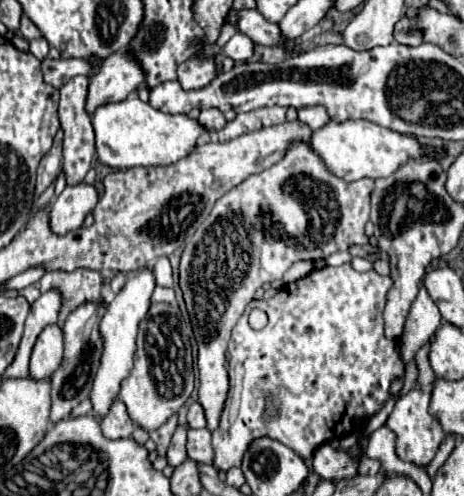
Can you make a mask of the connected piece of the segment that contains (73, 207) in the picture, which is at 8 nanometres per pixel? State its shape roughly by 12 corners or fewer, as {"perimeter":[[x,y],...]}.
{"perimeter":[[65,187],[49,207],[49,227],[65,235],[81,227],[99,201],[97,187]]}

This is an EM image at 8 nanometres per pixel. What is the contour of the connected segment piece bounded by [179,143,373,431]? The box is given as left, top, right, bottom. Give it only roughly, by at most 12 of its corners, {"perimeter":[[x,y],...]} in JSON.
{"perimeter":[[293,143],[227,191],[179,283],[215,431],[265,281],[367,245],[371,179]]}

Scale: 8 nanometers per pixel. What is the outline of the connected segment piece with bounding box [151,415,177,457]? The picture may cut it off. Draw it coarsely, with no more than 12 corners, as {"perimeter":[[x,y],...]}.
{"perimeter":[[173,415],[159,431],[151,433],[157,443],[157,453],[163,457],[177,427]]}

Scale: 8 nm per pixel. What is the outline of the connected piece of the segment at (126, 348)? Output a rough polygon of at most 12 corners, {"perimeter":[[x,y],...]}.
{"perimeter":[[139,269],[99,323],[103,353],[89,393],[101,421],[133,367],[155,275]]}

